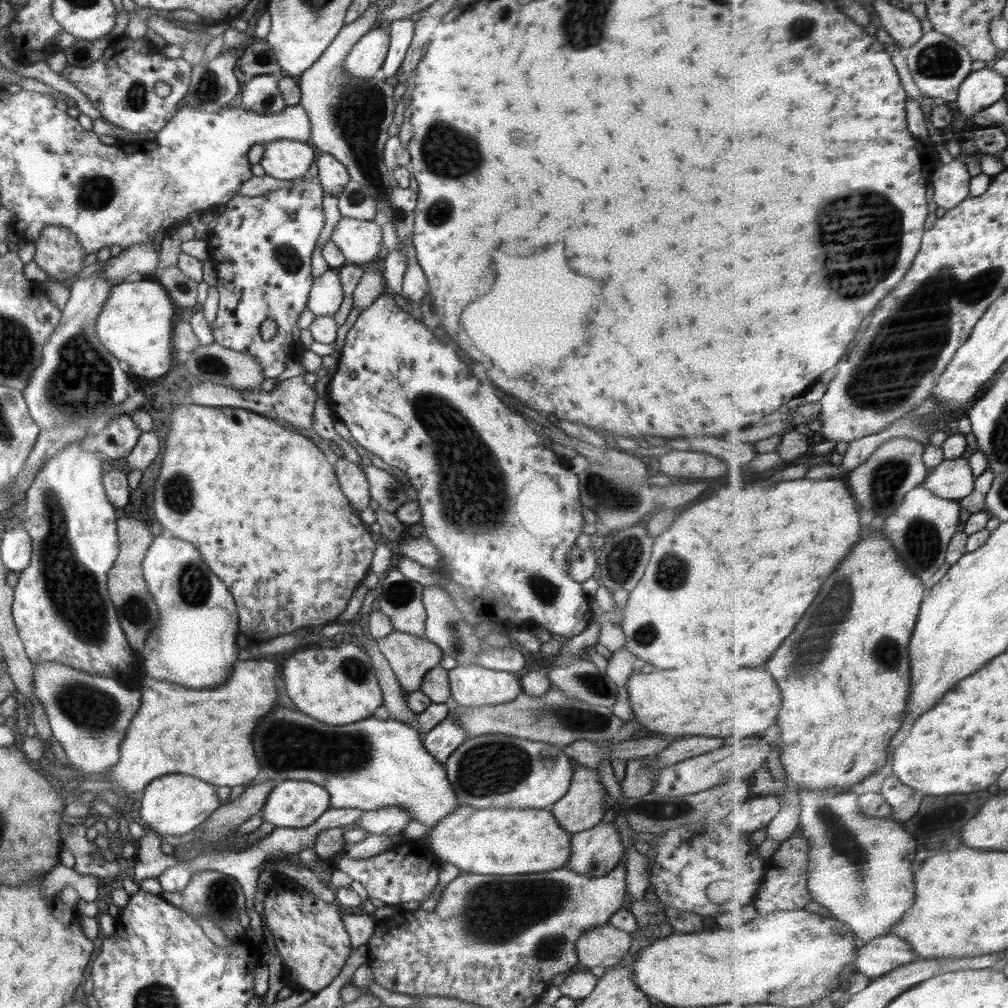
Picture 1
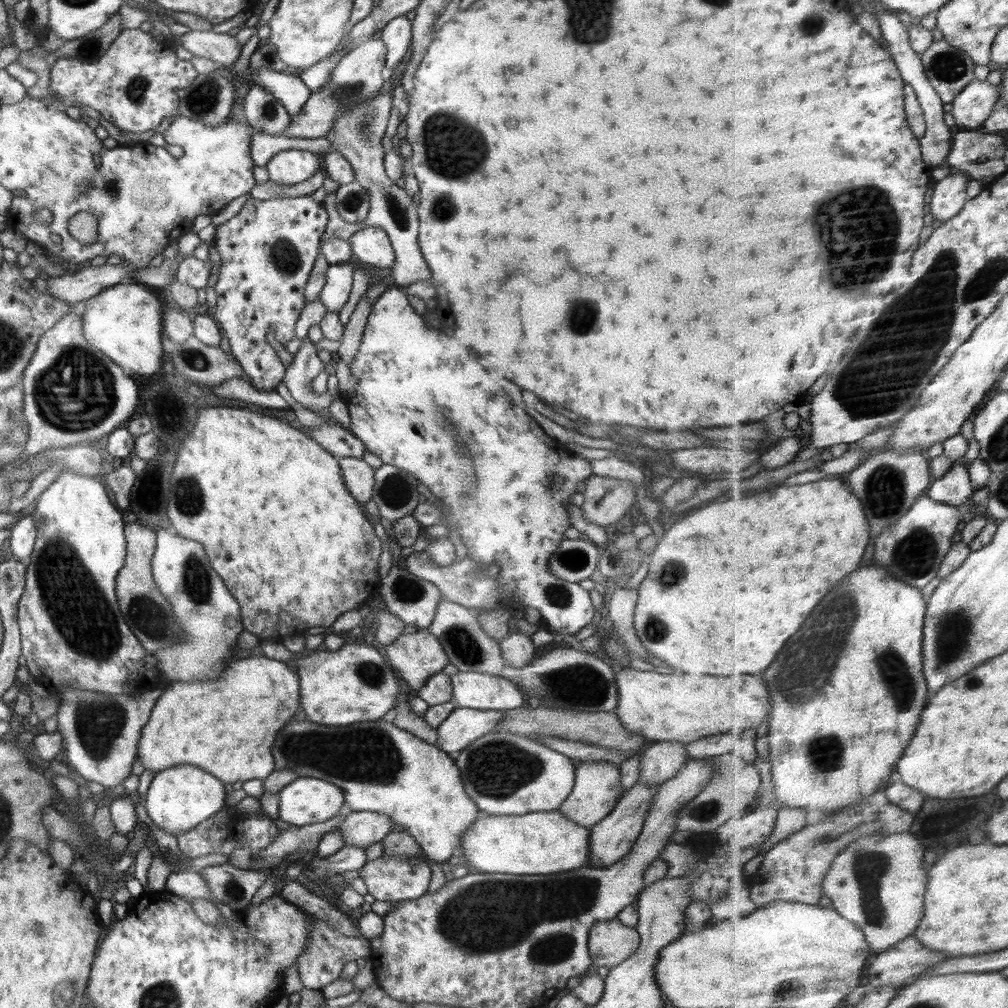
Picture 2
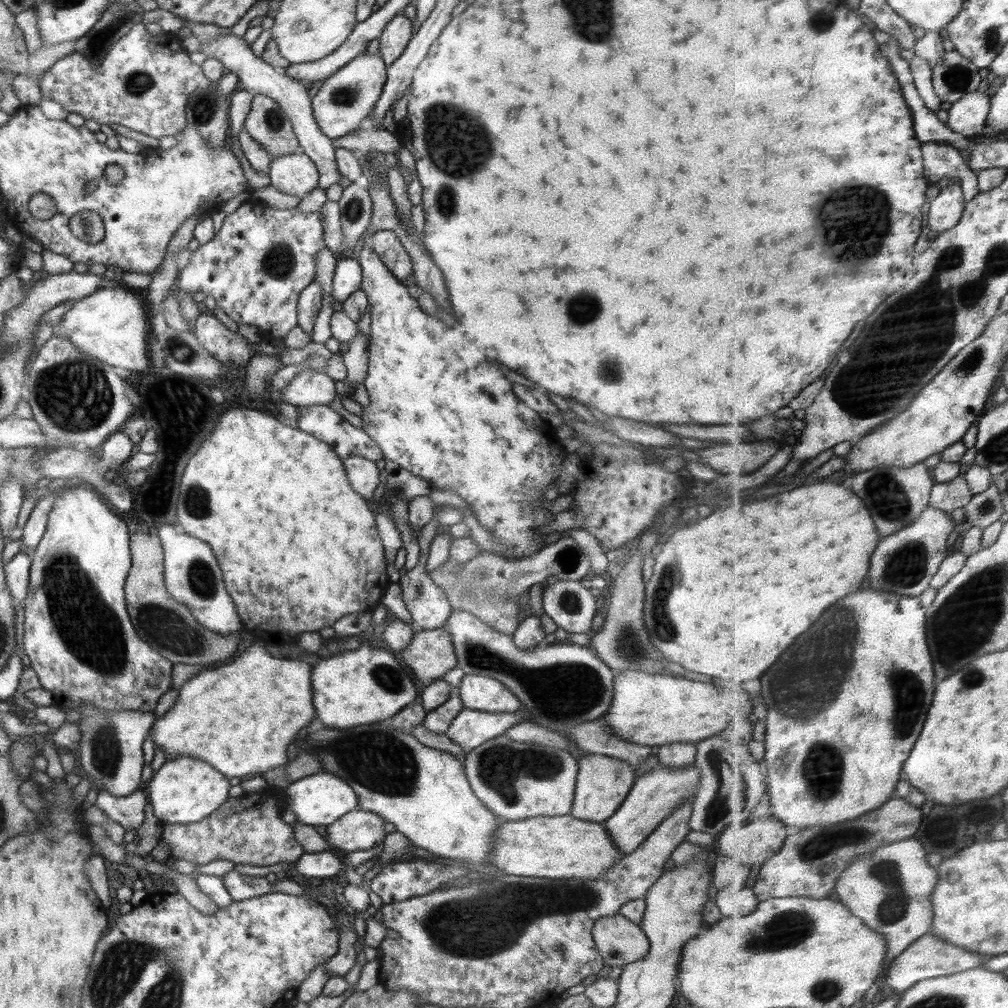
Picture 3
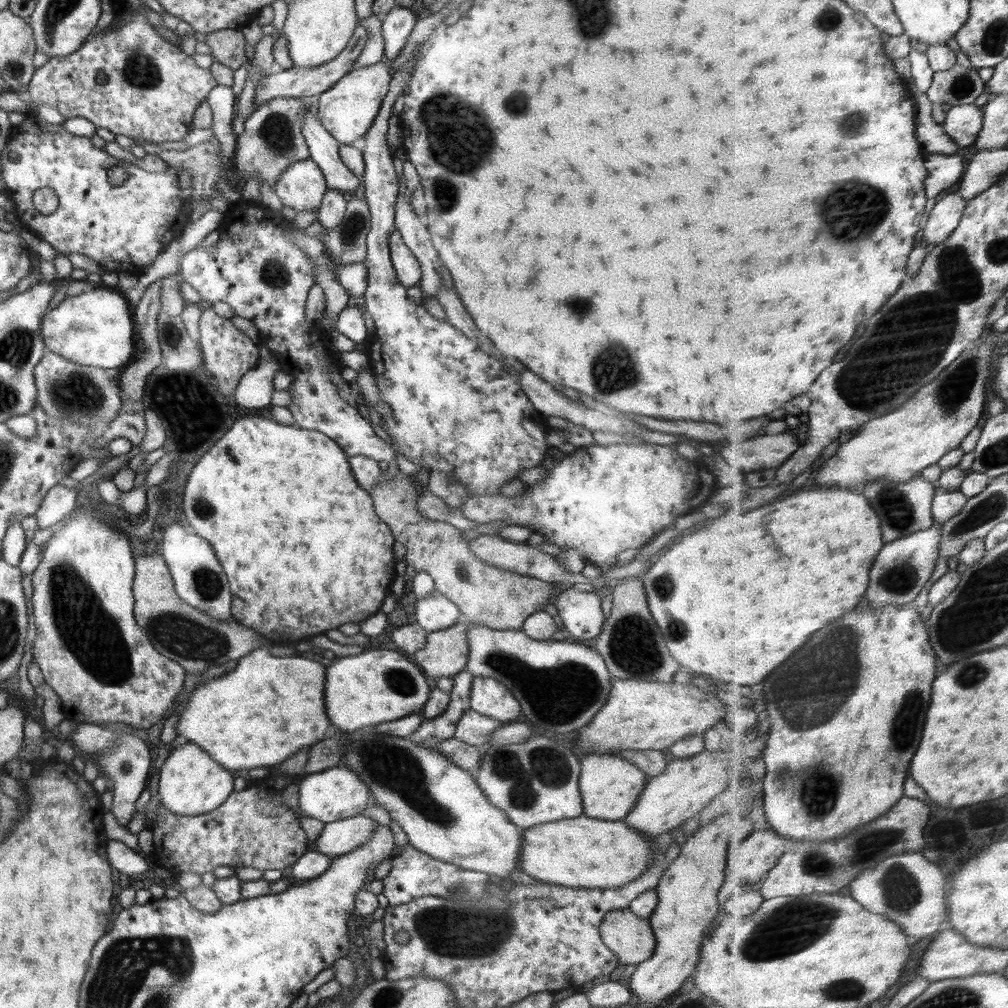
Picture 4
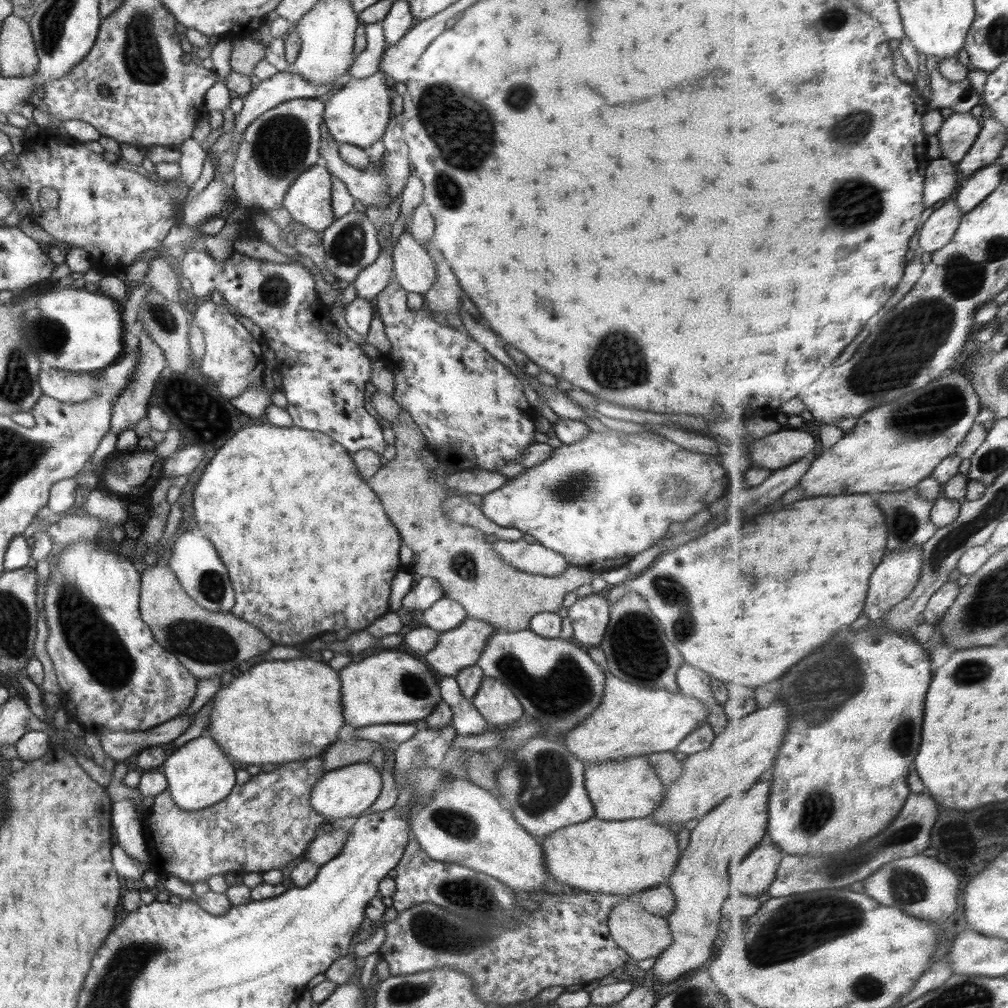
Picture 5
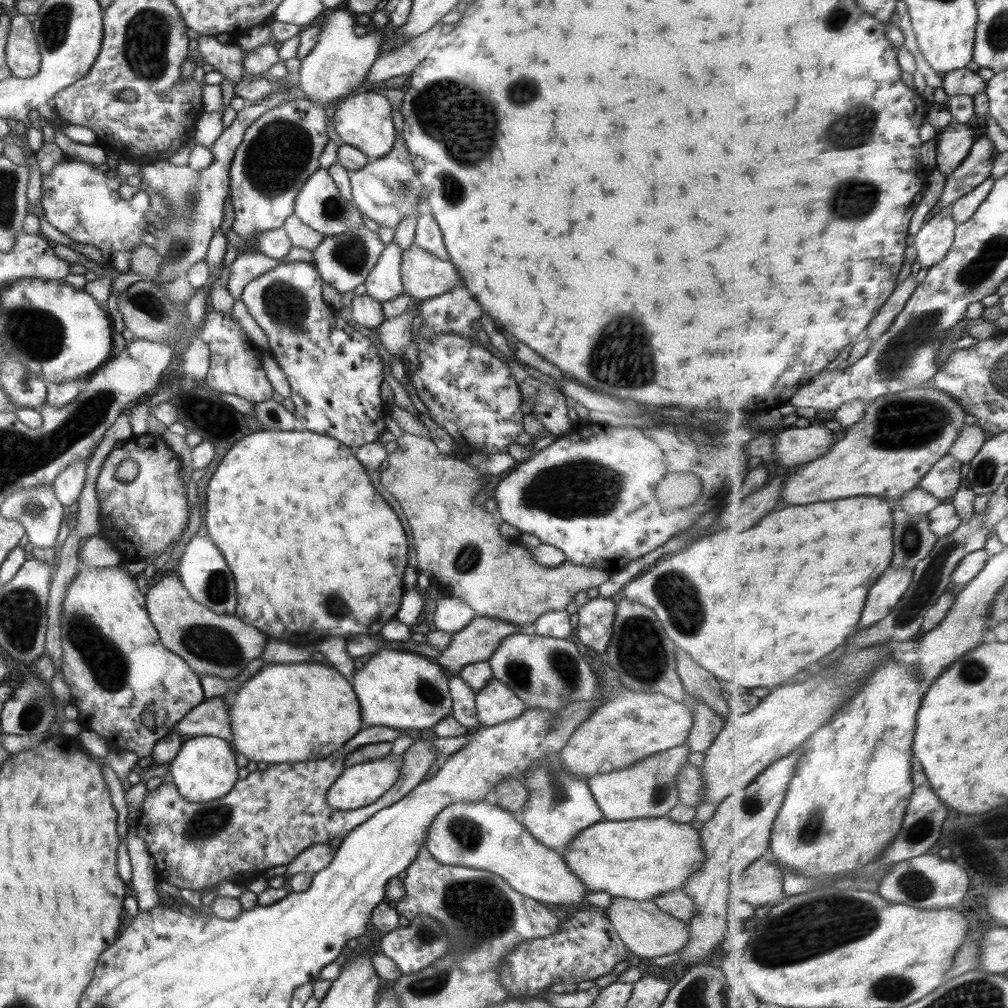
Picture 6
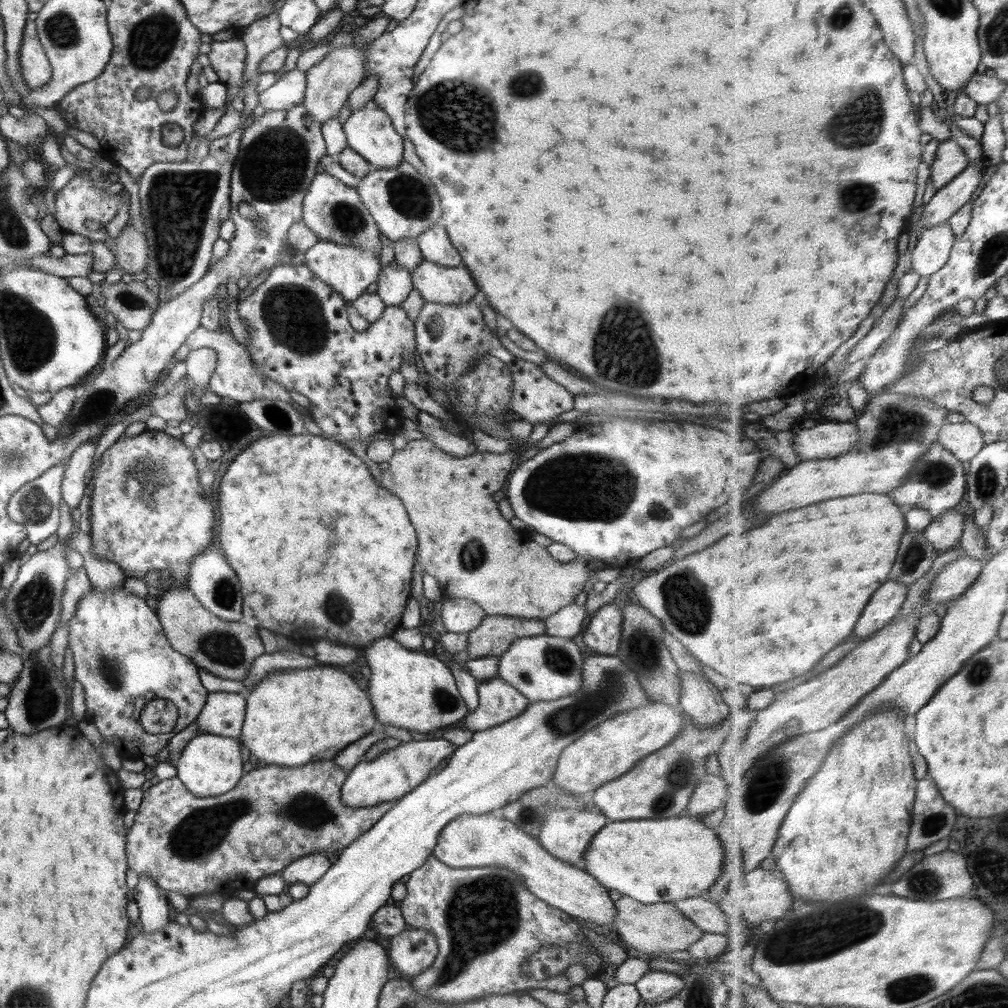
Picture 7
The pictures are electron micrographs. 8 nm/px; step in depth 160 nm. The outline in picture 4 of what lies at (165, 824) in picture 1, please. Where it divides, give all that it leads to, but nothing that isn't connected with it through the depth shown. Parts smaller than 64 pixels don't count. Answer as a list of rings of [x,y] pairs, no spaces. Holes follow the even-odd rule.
[[[179,742],[170,751],[159,770],[158,794],[162,798],[161,804],[168,812],[179,816],[200,816],[212,812],[221,806],[234,790],[234,773],[220,766],[205,750],[194,743]]]

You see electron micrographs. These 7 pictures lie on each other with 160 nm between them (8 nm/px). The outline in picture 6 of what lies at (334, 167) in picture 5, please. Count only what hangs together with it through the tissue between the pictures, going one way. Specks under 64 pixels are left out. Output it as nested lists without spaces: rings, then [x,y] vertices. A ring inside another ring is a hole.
[[[396,132],[394,146],[388,154],[367,162],[360,170],[348,170],[348,172],[353,204],[362,215],[368,216],[376,224],[395,230],[403,218],[417,214],[418,201],[424,191],[410,160],[406,141],[400,132]]]

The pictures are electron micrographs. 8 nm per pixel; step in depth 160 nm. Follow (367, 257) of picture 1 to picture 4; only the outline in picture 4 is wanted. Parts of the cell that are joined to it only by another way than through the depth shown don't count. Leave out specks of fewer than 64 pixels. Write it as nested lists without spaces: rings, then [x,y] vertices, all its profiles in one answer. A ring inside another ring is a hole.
[[[395,230],[390,235],[388,244],[391,261],[397,272],[399,283],[406,288],[418,286],[422,276],[421,264],[404,244],[401,234]]]

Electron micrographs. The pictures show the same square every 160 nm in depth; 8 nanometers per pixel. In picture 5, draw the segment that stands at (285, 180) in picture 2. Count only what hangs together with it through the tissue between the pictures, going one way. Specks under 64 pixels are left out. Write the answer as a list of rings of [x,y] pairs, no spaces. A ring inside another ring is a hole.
[[[322,162],[305,170],[284,195],[283,207],[296,223],[322,233],[334,221],[330,171]]]

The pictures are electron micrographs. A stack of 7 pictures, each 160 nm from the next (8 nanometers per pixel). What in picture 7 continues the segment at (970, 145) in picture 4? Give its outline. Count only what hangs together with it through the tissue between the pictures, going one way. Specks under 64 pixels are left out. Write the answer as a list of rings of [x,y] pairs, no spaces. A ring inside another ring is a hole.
[[[950,139],[940,143],[932,165],[932,179],[936,191],[950,185],[950,182],[955,181],[970,165],[970,157],[957,140]]]

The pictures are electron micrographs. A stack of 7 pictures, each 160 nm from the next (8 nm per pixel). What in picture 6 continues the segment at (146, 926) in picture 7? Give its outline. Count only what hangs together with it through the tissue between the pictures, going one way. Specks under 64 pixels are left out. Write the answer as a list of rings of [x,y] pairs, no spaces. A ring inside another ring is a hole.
[[[136,820],[129,825],[126,837],[128,854],[131,860],[132,878],[130,887],[136,892],[139,910],[148,912],[162,904],[156,891],[159,882],[155,857],[148,851],[147,841],[137,834]]]

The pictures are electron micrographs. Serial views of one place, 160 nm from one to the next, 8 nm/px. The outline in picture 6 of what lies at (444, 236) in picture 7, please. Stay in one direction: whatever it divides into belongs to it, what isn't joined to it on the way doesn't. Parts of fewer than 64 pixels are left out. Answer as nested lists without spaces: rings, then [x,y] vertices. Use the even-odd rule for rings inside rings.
[[[430,211],[419,214],[414,243],[422,248],[422,250],[427,250],[435,254],[438,258],[446,261],[449,260],[449,254],[443,241],[442,231]]]

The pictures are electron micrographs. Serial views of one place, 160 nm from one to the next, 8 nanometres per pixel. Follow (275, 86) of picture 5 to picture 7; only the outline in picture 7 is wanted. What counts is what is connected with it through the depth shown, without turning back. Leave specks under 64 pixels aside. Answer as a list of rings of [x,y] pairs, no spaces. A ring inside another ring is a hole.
[[[244,118],[238,130],[230,136],[215,138],[210,143],[209,154],[198,162],[195,159],[184,162],[155,162],[144,171],[138,180],[140,186],[140,206],[145,237],[148,245],[148,260],[145,271],[158,284],[167,300],[172,300],[198,282],[208,270],[213,260],[213,246],[219,237],[220,225],[230,216],[231,170],[240,150],[244,129],[254,118]]]

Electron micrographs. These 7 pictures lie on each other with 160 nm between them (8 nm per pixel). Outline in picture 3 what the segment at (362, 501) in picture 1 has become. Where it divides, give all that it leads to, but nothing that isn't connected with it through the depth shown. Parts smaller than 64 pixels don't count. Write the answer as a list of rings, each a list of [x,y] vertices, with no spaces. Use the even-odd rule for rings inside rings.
[[[348,457],[343,460],[345,471],[352,488],[373,503],[374,490],[380,484],[380,470],[374,461],[364,457]]]

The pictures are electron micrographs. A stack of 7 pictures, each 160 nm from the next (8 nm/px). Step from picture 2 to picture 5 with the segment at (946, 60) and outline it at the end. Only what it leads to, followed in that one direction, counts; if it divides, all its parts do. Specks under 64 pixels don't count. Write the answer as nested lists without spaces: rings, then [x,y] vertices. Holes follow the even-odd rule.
[[[939,70],[931,73],[932,106],[934,109],[952,108],[954,113],[971,113],[978,104],[982,104],[983,94],[974,90],[974,84],[966,79],[952,82]]]

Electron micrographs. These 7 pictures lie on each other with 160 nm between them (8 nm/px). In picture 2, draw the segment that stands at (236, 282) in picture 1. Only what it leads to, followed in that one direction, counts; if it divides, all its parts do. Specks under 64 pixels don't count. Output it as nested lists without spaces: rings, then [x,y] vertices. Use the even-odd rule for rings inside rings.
[[[310,195],[268,200],[250,197],[238,214],[217,226],[212,245],[220,255],[220,267],[214,286],[217,305],[211,315],[224,330],[230,343],[230,353],[241,364],[256,390],[274,391],[285,376],[285,366],[275,349],[266,341],[266,336],[273,330],[276,340],[282,345],[294,338],[294,327],[306,304],[304,289],[318,258],[320,237],[324,234],[328,219],[324,204],[315,201]]]

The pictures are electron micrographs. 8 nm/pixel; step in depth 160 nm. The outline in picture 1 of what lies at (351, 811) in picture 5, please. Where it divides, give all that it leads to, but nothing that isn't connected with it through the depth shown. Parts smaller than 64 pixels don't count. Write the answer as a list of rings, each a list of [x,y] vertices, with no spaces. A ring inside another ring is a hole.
[[[288,779],[276,783],[262,808],[264,822],[303,829],[330,809],[329,792],[314,782]]]

